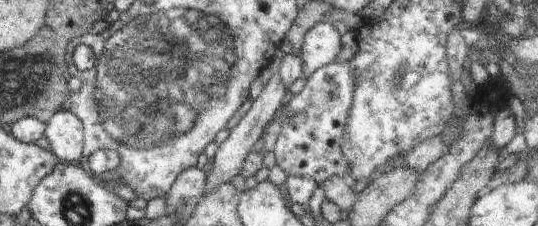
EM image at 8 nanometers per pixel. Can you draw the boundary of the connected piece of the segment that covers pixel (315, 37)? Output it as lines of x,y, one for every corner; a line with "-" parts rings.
320,21
306,32
301,51
301,59
305,63
304,76
311,76
317,69
335,61
340,49
342,49
340,37
341,35
336,31
336,27
332,23
328,23
328,21

